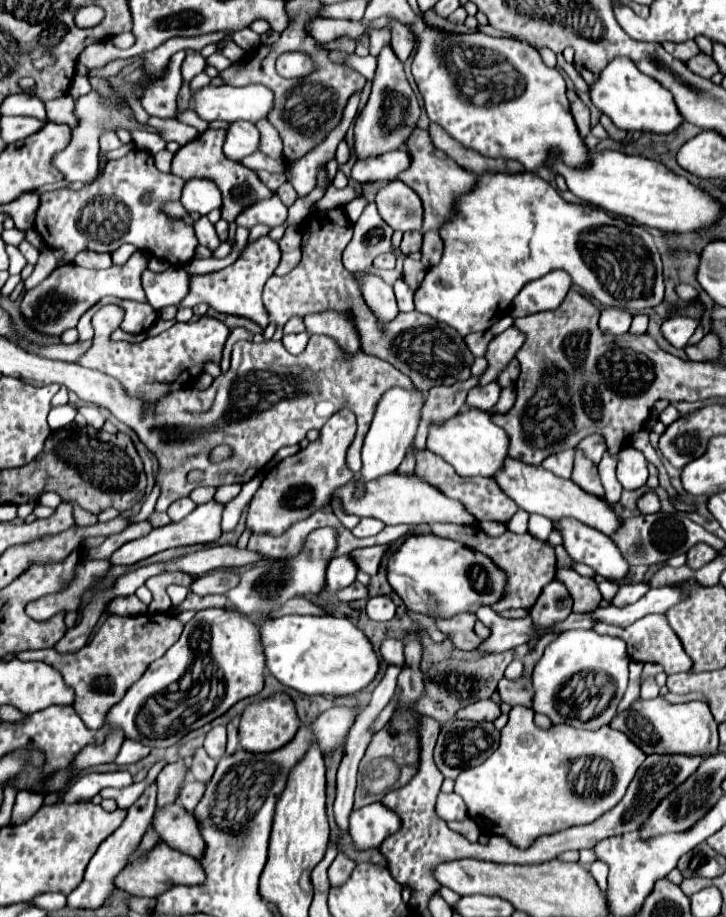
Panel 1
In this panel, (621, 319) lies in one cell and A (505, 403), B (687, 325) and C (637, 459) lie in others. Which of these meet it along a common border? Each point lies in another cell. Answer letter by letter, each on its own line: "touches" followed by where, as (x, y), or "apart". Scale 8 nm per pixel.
A: apart
B: apart
C: apart

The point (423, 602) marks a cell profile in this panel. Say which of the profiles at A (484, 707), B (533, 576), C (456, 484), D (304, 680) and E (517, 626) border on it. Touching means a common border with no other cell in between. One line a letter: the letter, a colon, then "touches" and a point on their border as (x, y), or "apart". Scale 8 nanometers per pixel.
A: apart
B: touches (480, 553)
C: apart
D: apart
E: touches (482, 605)

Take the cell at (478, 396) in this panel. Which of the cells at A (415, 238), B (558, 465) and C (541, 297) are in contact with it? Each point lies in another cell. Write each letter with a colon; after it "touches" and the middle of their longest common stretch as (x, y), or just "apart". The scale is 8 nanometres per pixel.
A: apart
B: apart
C: apart

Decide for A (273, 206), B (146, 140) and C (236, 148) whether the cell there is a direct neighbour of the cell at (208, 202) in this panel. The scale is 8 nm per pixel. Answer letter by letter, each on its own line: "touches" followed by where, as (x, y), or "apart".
A: apart
B: apart
C: apart

